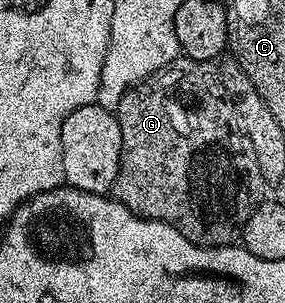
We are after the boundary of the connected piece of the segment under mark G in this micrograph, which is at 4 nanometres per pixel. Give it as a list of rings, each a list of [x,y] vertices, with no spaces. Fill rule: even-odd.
[[[181,55],[166,67],[151,73],[146,80],[139,81],[137,85],[128,89],[126,95],[122,95],[122,103],[118,103],[114,112],[122,131],[120,166],[114,186],[116,200],[122,202],[126,208],[134,211],[140,217],[149,217],[152,221],[164,221],[167,225],[173,225],[179,233],[186,235],[186,239],[190,239],[196,245],[219,247],[233,244],[241,236],[245,223],[262,200],[260,185],[265,184],[265,179],[260,174],[258,159],[254,155],[252,144],[241,136],[234,124],[232,100],[226,95],[226,87],[222,87],[219,68],[212,61],[193,61],[192,58]]]

